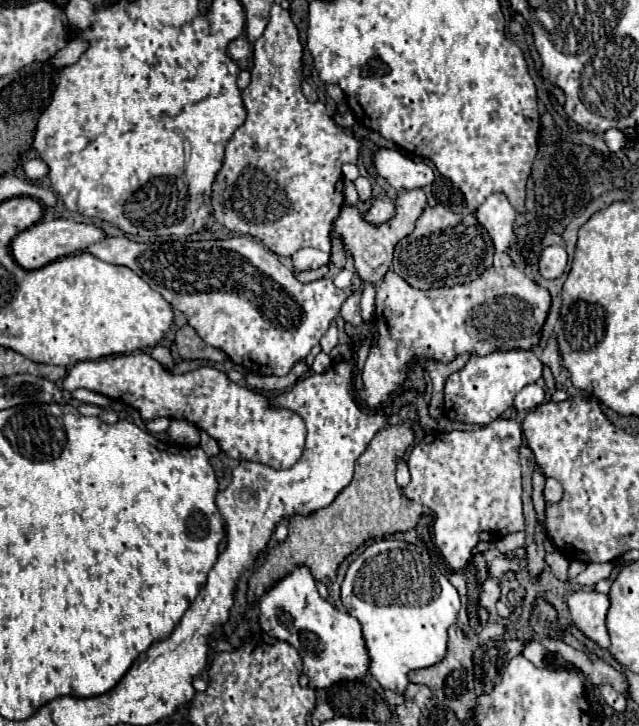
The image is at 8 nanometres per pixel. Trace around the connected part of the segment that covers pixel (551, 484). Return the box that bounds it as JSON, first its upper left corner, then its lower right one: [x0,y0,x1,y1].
[544,478,563,504]

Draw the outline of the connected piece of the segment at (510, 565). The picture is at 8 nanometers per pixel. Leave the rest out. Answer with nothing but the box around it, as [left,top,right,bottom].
[488,558,520,578]

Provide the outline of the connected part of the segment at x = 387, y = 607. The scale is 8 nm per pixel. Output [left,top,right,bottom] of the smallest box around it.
[342,538,460,694]

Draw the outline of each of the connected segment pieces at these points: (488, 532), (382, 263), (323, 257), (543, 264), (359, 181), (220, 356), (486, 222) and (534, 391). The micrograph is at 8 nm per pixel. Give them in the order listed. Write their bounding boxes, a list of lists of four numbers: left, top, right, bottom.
[[400,418,524,570],[334,190,426,284],[292,248,330,270],[538,246,566,278],[354,176,372,202],[176,324,226,362],[476,192,516,254],[514,384,544,412]]

